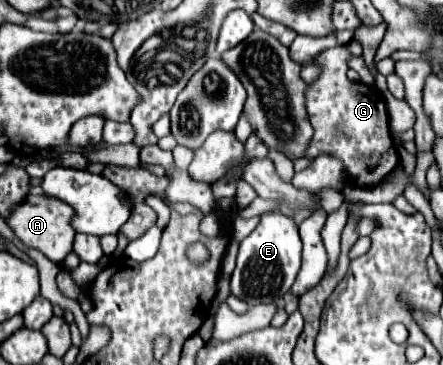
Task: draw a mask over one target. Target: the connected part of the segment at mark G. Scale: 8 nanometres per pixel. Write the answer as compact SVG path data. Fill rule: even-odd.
M348 47L326 49L314 59L314 65L320 67L320 75L306 89L306 111L314 127L314 137L304 157L332 155L342 161L350 181L358 181L360 187L374 187L396 169L400 157L390 135L384 97L376 89L364 83L352 83L346 77L350 59L352 53Z

